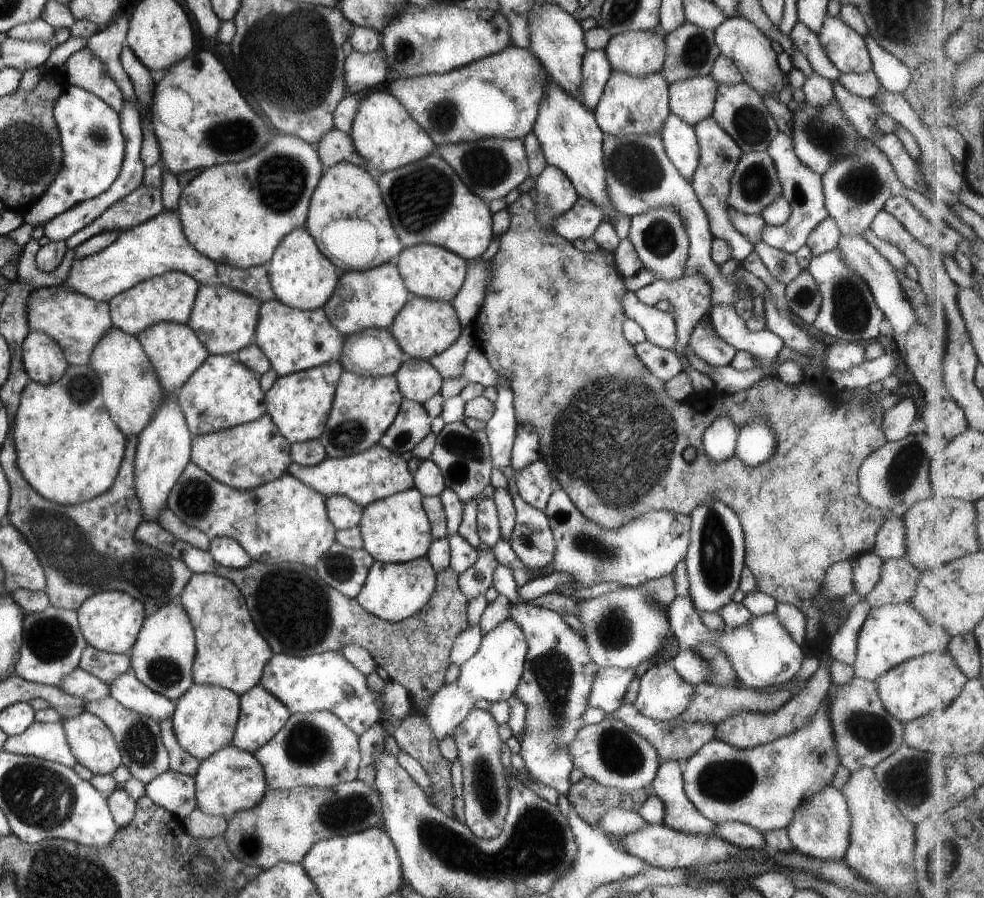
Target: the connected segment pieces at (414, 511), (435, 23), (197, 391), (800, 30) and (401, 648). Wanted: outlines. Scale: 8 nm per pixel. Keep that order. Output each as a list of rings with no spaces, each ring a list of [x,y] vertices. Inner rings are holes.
[[[415,488],[399,491],[364,507],[360,522],[364,549],[382,563],[406,563],[423,558],[433,542],[432,524],[423,506],[424,496]]]
[[[409,4],[408,9],[397,11],[397,18],[390,19],[380,34],[389,68],[401,77],[448,73],[511,44],[511,25],[506,15],[491,9],[464,9],[455,5],[422,9]]]
[[[209,354],[206,361],[188,378],[176,396],[191,437],[224,431],[257,420],[267,413],[260,378],[235,357],[236,354]]]
[[[798,19],[792,32],[790,32],[790,40],[793,47],[798,48],[810,62],[813,71],[818,72],[820,76],[828,78],[829,80],[837,79],[840,70],[828,58],[824,48],[821,46],[817,34],[814,34],[810,28],[802,24]]]
[[[254,561],[243,570],[218,565],[216,575],[232,580],[243,592],[253,622],[266,638],[273,654],[282,652],[287,655],[308,656],[323,651],[341,651],[344,646],[351,643],[360,644],[371,653],[374,661],[386,670],[389,679],[401,685],[409,693],[411,703],[420,711],[427,708],[429,699],[446,684],[446,669],[451,664],[449,657],[454,642],[469,626],[467,616],[469,599],[460,590],[459,575],[451,567],[438,572],[435,590],[428,604],[412,617],[396,623],[381,620],[368,613],[355,598],[347,598],[344,594],[337,592],[316,574],[316,570],[310,570],[299,563],[284,562],[272,568],[268,564]]]

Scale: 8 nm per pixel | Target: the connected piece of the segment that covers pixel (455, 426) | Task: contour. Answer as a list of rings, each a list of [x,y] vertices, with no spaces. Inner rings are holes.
[[[463,420],[445,424],[442,431],[437,434],[430,459],[442,470],[445,486],[455,491],[463,504],[491,485],[494,468],[488,436],[483,431],[472,431]]]

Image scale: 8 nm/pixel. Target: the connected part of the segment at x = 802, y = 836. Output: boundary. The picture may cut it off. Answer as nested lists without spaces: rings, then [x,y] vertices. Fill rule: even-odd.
[[[828,786],[824,791],[801,804],[796,810],[792,823],[786,828],[795,850],[810,858],[824,861],[845,861],[851,844],[852,814],[842,791]]]

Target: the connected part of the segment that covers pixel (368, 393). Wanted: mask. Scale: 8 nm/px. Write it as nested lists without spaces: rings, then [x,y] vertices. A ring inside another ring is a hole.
[[[344,369],[337,383],[326,427],[319,437],[328,456],[348,457],[379,443],[396,419],[404,400],[395,374],[371,378]]]

